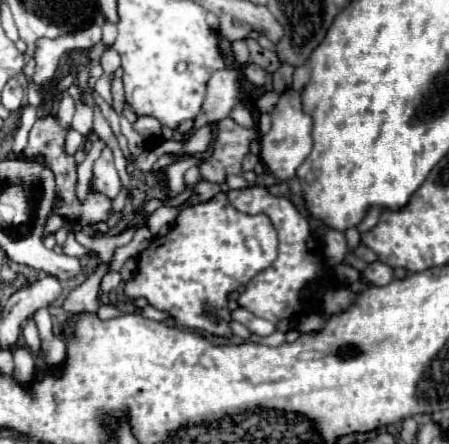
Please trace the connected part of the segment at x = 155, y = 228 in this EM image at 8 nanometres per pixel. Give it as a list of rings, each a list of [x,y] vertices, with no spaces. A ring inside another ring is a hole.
[[[161,207],[161,209],[157,209],[149,219],[147,219],[147,225],[149,225],[149,231],[157,237],[157,235],[165,235],[169,229],[171,229],[171,225],[173,225],[173,221],[175,221],[175,217],[179,215],[179,209],[177,207]]]

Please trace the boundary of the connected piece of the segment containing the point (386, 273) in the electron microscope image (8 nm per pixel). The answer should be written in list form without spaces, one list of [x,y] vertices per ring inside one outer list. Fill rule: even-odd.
[[[375,261],[375,263],[369,263],[367,269],[361,273],[361,279],[371,283],[371,285],[387,285],[393,281],[393,269],[381,261]]]

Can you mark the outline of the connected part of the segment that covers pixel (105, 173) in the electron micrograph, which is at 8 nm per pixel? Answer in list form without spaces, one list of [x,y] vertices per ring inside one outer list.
[[[109,147],[103,149],[101,157],[93,165],[93,189],[111,199],[115,199],[121,189],[121,179],[113,165],[113,151]]]

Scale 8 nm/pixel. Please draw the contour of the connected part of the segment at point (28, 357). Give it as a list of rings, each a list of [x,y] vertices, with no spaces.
[[[13,347],[13,357],[15,357],[15,371],[13,377],[19,383],[29,383],[35,375],[35,357],[29,347]]]

